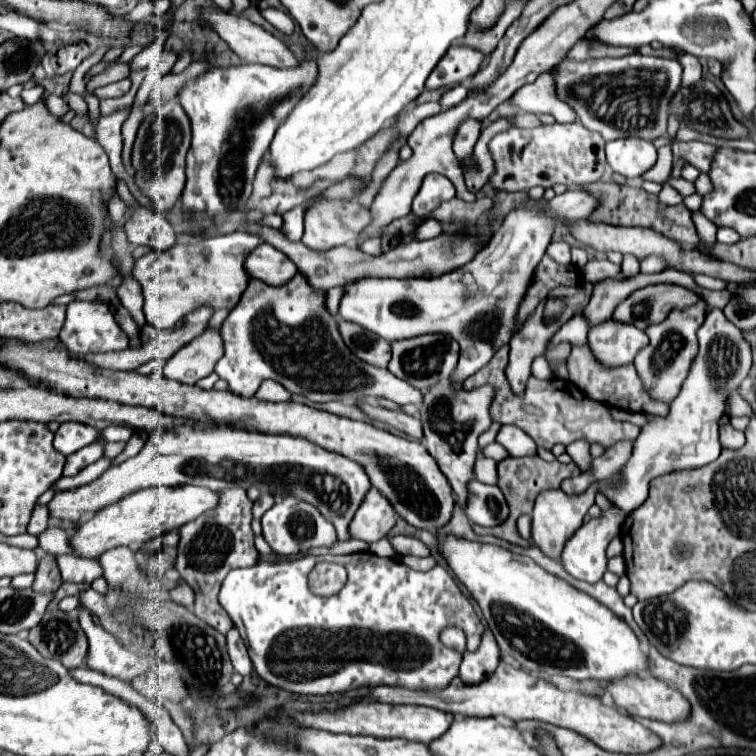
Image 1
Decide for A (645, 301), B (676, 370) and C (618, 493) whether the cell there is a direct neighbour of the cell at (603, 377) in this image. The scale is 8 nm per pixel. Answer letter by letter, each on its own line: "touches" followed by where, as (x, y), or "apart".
A: apart
B: touches (646, 388)
C: touches (658, 414)

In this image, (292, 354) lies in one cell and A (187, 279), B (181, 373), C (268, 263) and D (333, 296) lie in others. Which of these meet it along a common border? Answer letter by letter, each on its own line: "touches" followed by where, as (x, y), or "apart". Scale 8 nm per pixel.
A: touches (241, 294)
B: touches (223, 348)
C: touches (272, 284)
D: touches (327, 307)

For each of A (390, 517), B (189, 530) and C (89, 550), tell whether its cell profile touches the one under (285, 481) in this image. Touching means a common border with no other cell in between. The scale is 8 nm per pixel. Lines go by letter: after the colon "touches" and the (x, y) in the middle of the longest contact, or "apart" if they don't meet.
A: touches (355, 513)
B: touches (233, 487)
C: touches (156, 486)

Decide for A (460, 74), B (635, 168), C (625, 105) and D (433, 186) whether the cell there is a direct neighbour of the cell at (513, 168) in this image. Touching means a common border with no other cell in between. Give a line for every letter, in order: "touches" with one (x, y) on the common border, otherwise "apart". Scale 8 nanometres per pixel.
A: apart
B: touches (605, 156)
C: touches (592, 130)
D: apart

